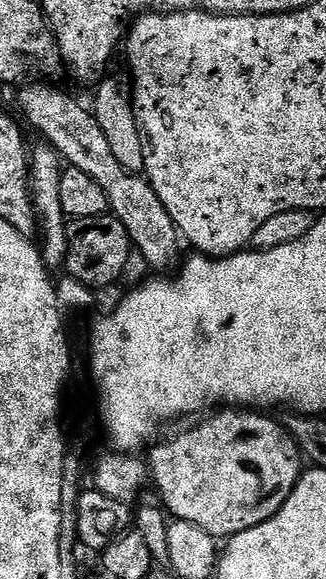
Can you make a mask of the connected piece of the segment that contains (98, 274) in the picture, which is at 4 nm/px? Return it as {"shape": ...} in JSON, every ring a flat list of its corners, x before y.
{"shape":[[113,215,71,220,67,226,66,275,92,290,107,288,124,279,133,245,125,226]]}

